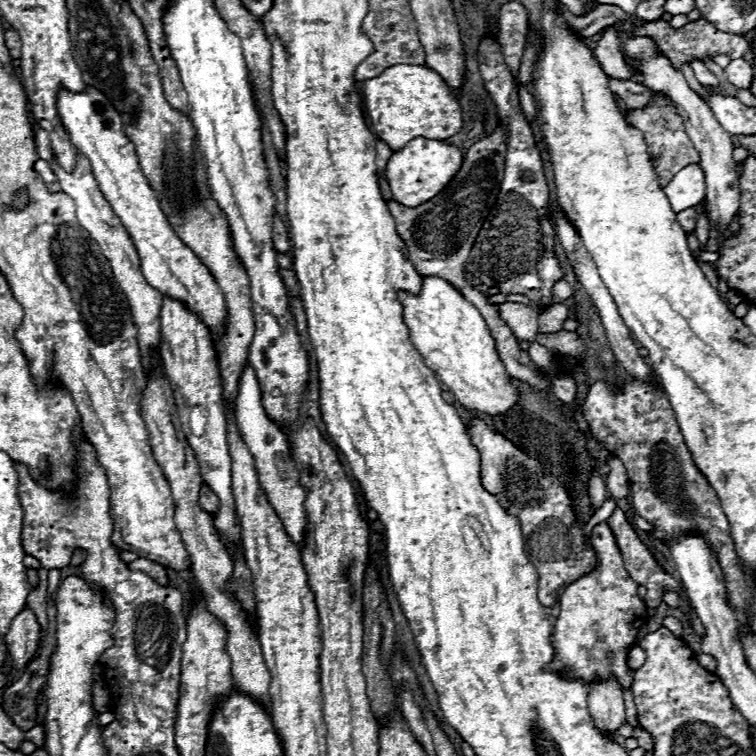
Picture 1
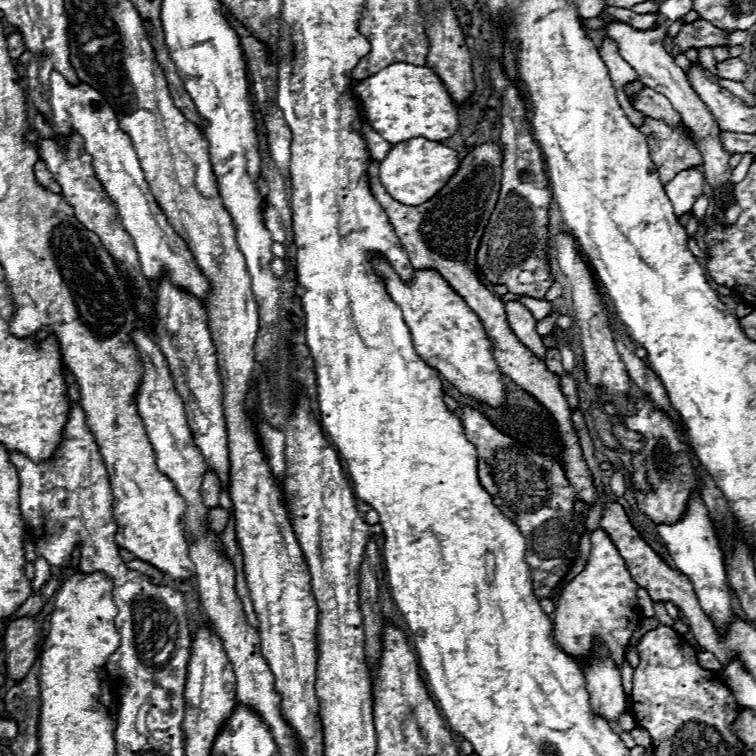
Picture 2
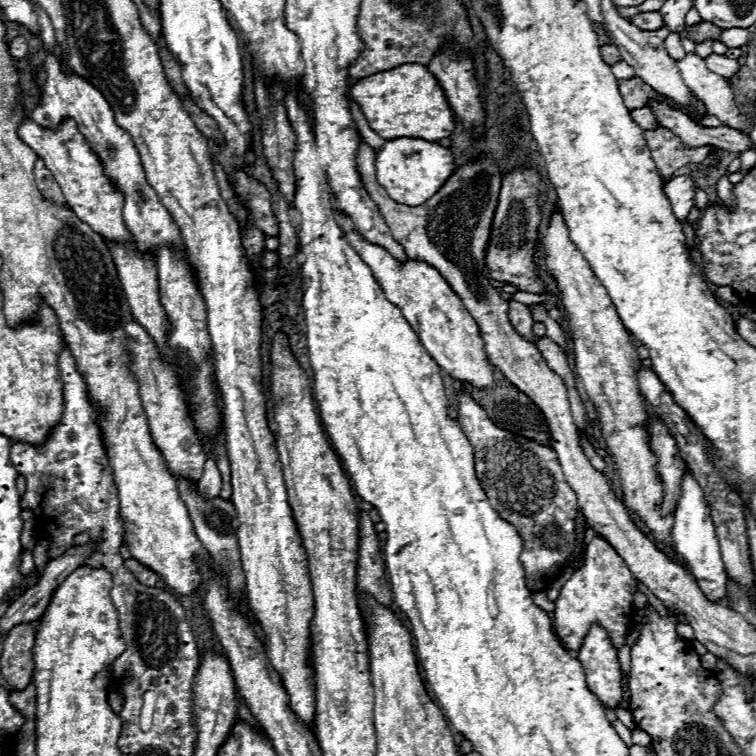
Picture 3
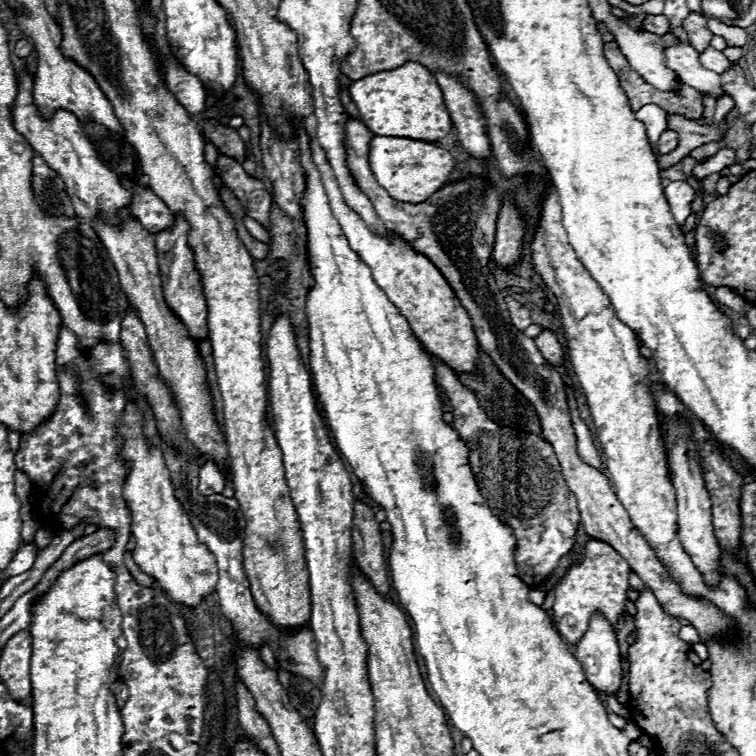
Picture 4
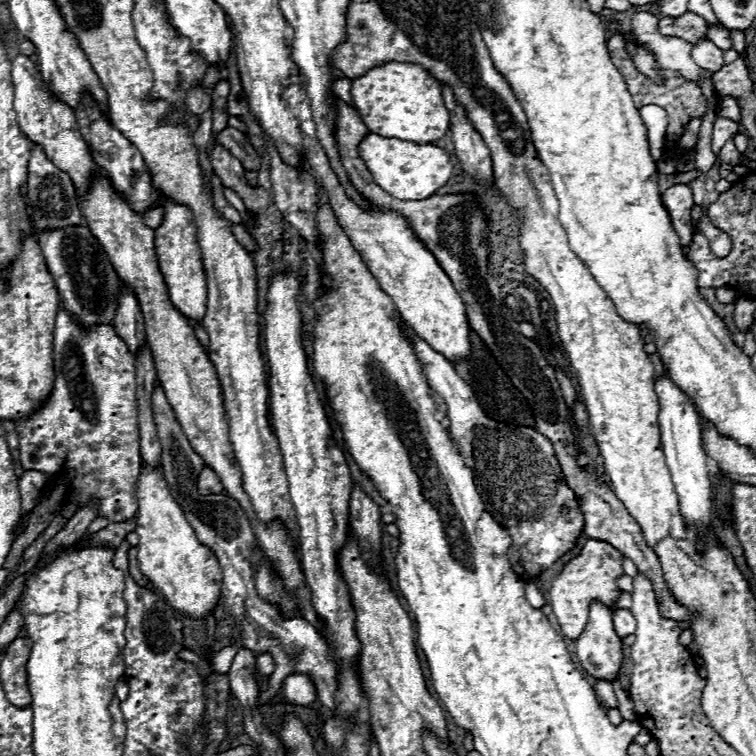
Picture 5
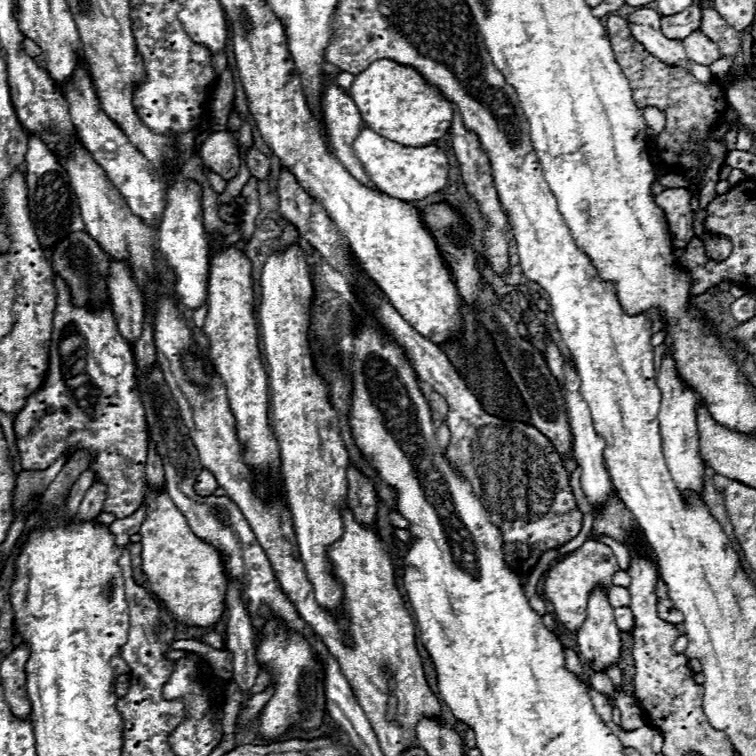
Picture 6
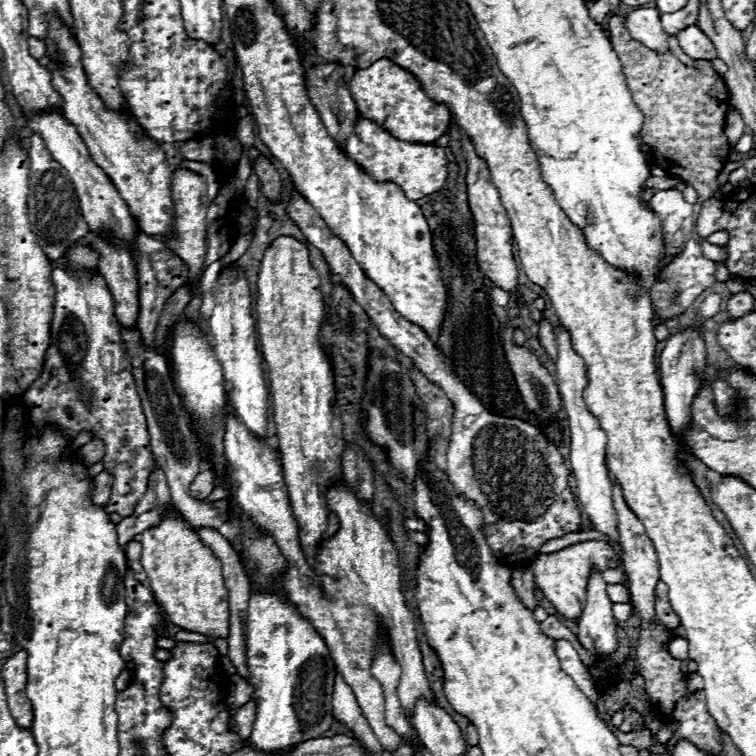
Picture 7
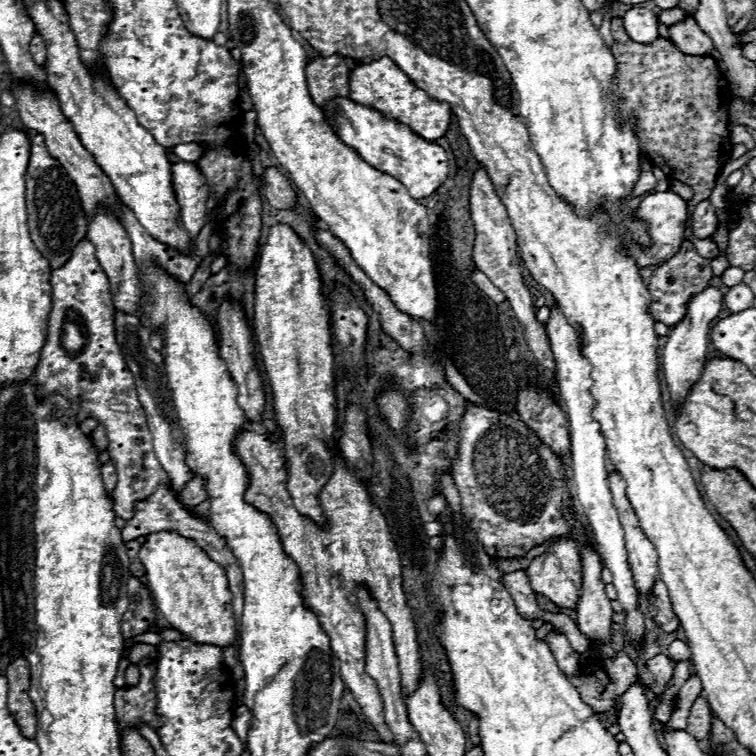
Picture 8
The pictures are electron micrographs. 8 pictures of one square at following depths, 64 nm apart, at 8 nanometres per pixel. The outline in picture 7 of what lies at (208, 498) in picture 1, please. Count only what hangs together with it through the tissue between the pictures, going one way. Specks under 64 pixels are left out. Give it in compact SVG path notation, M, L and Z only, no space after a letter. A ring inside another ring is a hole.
M204 470L196 476L196 480L192 482L190 486L190 496L196 498L196 500L204 500L212 490L214 490L214 484L216 484L216 478L210 470Z

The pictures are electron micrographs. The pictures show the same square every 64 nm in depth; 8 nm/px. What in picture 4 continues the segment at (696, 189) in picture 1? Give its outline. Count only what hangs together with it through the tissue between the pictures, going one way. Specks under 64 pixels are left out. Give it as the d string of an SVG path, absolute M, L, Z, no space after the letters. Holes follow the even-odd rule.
M672 182L664 188L664 196L668 200L668 206L670 206L670 212L676 220L676 224L682 228L686 218L692 214L692 200L694 200L694 188L688 184L688 182Z

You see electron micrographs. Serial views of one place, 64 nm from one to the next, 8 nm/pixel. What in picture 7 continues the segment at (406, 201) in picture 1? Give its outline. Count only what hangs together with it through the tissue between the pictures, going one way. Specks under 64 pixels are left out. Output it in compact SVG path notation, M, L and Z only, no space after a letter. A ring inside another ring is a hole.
M358 116L354 120L354 132L346 140L346 150L374 178L396 182L410 200L420 200L434 194L446 184L448 178L448 160L444 148L434 144L398 140L388 130L378 126L376 120L364 116Z

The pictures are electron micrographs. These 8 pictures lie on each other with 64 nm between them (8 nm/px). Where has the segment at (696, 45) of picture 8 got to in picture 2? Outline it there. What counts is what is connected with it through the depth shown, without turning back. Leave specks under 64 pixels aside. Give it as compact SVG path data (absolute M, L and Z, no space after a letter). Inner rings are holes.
M728 58L724 62L716 62L716 70L720 78L728 78L736 82L744 82L748 76L748 68L740 58Z

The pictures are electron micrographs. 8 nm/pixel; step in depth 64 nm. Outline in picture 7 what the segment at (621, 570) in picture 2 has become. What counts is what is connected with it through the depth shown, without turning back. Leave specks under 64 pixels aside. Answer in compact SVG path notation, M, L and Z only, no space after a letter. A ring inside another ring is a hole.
M598 540L572 544L558 552L542 554L530 564L530 570L534 574L534 586L542 590L542 594L554 604L558 614L562 614L568 620L576 620L576 618L580 618L582 608L584 608L586 584L588 584L592 566L596 566L600 572L606 568L614 568L616 564L614 564L612 556L614 556L612 548L608 548L604 542L598 542Z

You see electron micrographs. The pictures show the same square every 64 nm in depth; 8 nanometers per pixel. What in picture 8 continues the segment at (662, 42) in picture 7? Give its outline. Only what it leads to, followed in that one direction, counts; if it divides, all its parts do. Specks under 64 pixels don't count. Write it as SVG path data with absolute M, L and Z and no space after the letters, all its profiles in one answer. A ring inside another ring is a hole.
M630 8L624 12L624 28L634 42L654 42L658 34L656 14L648 8Z

